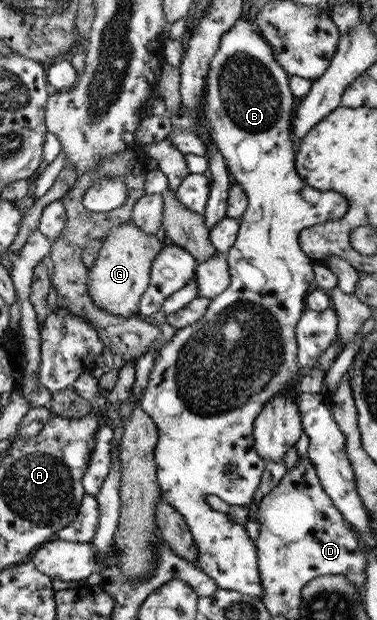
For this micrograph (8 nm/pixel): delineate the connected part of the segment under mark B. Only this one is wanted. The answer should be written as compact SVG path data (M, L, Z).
M241 16L236 20L235 24L223 35L223 39L220 40L219 50L214 55L214 58L212 58L212 62L210 62L211 66L207 75L207 87L205 87L203 107L197 109L197 111L191 111L185 105L181 105L176 111L167 114L172 125L175 125L176 128L192 132L198 137L198 127L206 126L209 129L209 134L213 142L219 147L220 153L231 173L231 177L235 183L242 186L246 194L248 205L240 218L242 223L239 227L238 239L235 241L234 247L230 248L226 253L226 262L228 262L231 283L222 294L210 301L206 315L204 315L199 323L178 330L171 341L160 346L157 358L155 359L155 367L151 371L151 379L148 380L147 389L144 390L143 397L140 398L136 405L144 409L147 414L151 414L151 418L159 428L159 443L155 449L155 461L158 465L158 482L162 490L162 499L168 501L172 507L175 507L183 515L185 522L188 524L189 531L192 533L197 547L197 568L204 570L204 573L207 573L208 577L214 578L218 586L222 589L231 589L232 591L239 591L240 593L262 599L266 595L266 592L264 592L262 576L259 573L258 546L255 544L255 541L249 541L247 539L248 533L246 533L244 526L241 526L238 522L233 522L225 514L214 511L208 505L206 496L217 495L222 501L230 505L248 507L252 503L266 464L263 458L259 456L258 450L255 449L255 420L258 419L259 413L263 411L264 406L272 398L280 396L280 394L286 394L290 390L290 385L293 385L293 381L295 381L295 375L303 368L299 364L298 358L298 324L300 318L303 318L304 299L307 299L306 295L309 295L308 289L310 289L310 284L315 280L315 277L313 273L314 263L303 253L302 247L299 245L299 235L304 228L328 221L336 221L344 217L349 209L349 203L341 193L323 193L320 190L310 187L303 180L301 174L296 173L297 169L294 169L294 159L298 157L298 154L294 151L294 117L296 113L294 109L296 109L296 105L294 105L294 95L290 93L290 74L279 64L279 59L276 59L275 55L272 54L272 45L263 37L256 21L252 22L248 17Z

